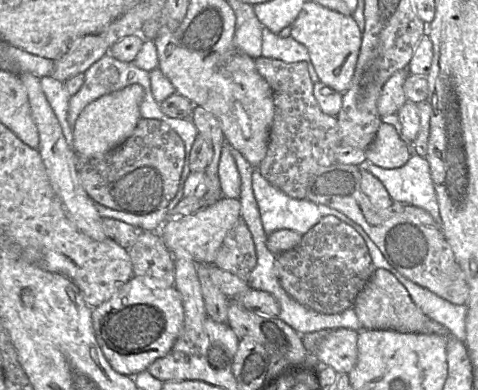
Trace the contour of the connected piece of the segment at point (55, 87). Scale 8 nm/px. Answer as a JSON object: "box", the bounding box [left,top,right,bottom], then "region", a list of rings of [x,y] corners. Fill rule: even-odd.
{"box":[39,76,73,147],"region":[[[50,76],[39,78],[41,89],[57,118],[61,127],[62,134],[68,146],[72,147],[73,132],[68,122],[69,100],[71,95],[68,93],[64,82]]]}

